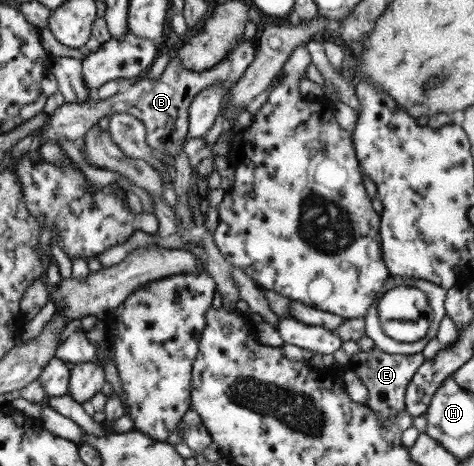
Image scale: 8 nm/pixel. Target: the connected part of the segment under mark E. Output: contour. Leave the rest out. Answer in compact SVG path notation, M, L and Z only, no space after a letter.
M374 347L369 352L361 352L351 356L350 367L355 375L368 389L367 405L371 406L382 424L389 425L399 416L399 412L406 411L406 392L411 380L418 375L419 368L426 362L423 354L388 354Z

